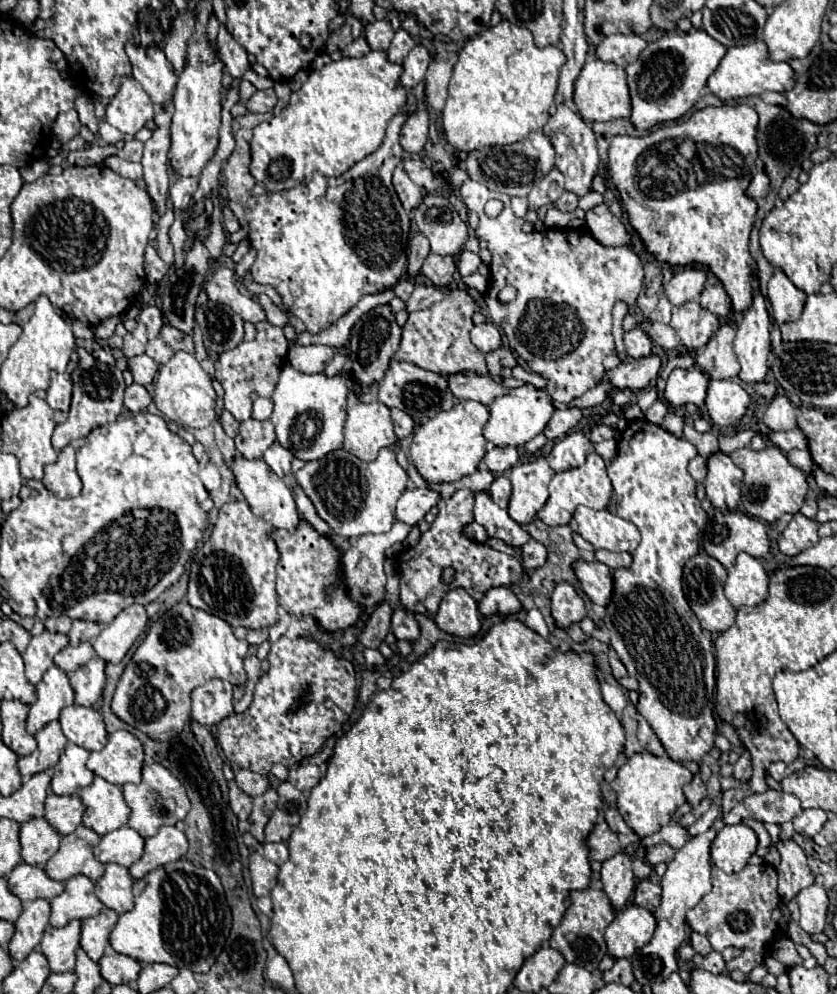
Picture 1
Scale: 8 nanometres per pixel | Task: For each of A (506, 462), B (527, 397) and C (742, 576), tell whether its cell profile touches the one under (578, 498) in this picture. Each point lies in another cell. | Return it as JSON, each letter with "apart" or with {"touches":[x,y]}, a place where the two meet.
{"A":"apart","B":"apart","C":"apart"}

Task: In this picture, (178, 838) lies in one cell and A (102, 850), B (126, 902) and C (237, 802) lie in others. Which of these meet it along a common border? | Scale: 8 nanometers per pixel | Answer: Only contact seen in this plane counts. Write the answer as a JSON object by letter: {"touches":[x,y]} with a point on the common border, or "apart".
{"A":{"touches":[142,854]},"B":{"touches":[130,874]},"C":"apart"}

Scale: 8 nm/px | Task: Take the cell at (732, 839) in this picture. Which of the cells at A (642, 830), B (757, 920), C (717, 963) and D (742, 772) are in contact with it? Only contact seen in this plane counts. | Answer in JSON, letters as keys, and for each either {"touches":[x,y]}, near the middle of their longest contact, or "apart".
{"A":"apart","B":{"touches":[727,872]},"C":"apart","D":"apart"}

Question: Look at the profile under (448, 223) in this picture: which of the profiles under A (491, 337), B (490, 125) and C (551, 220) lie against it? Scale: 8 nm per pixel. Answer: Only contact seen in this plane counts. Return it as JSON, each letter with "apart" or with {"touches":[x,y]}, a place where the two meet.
{"A":"apart","B":"apart","C":"apart"}

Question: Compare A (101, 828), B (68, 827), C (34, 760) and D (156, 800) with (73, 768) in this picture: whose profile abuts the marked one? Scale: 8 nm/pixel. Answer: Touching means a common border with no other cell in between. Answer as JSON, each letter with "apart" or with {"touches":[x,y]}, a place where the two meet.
{"A":{"touches":[88,785]},"B":{"touches":[63,794]},"C":{"touches":[59,757]},"D":"apart"}

